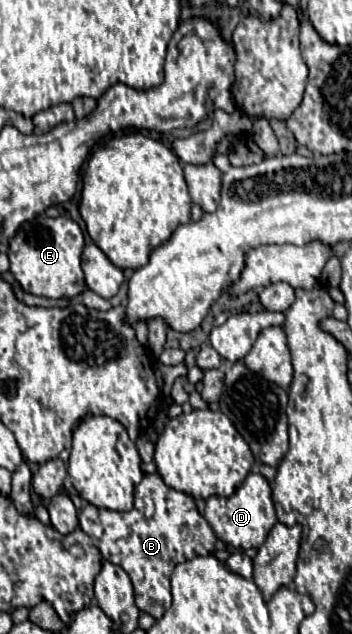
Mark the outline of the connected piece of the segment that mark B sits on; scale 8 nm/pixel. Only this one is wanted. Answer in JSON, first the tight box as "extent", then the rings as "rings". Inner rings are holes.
{"extent":[79,474,215,618],"rings":[[[145,474],[135,488],[135,506],[129,512],[113,512],[97,506],[87,506],[79,514],[79,524],[87,532],[93,544],[101,550],[107,562],[119,564],[131,578],[135,590],[135,604],[141,612],[161,618],[171,606],[169,576],[171,570],[187,562],[189,558],[215,552],[215,534],[207,520],[197,512],[197,506],[189,494],[167,486],[159,474]],[[139,490],[139,494],[137,494]],[[143,498],[153,500],[153,516],[145,516]]]}

